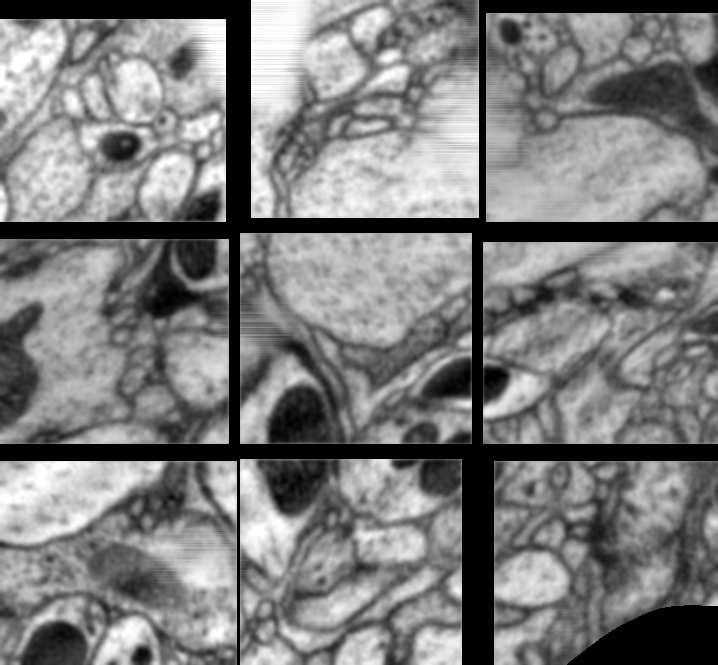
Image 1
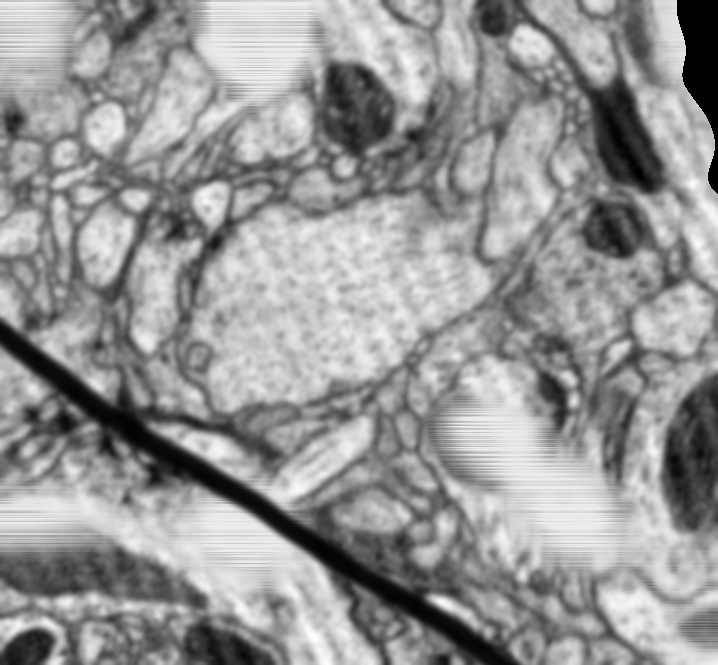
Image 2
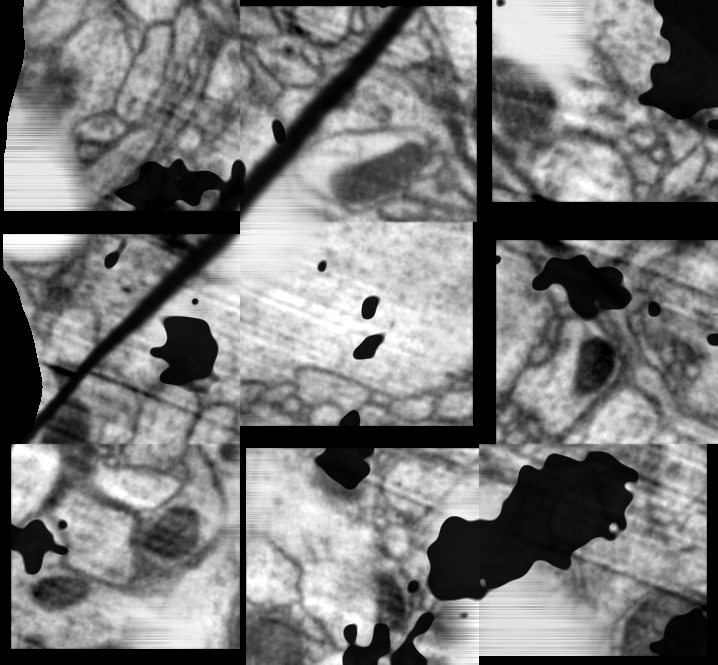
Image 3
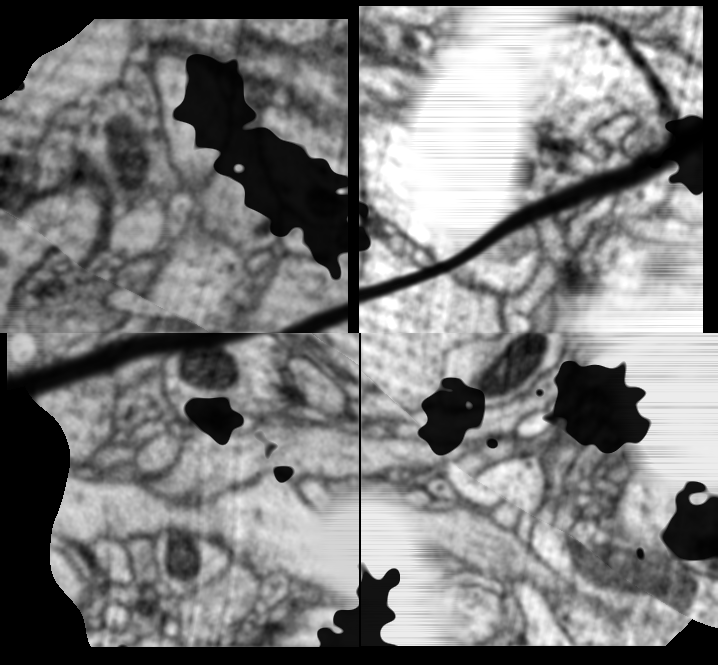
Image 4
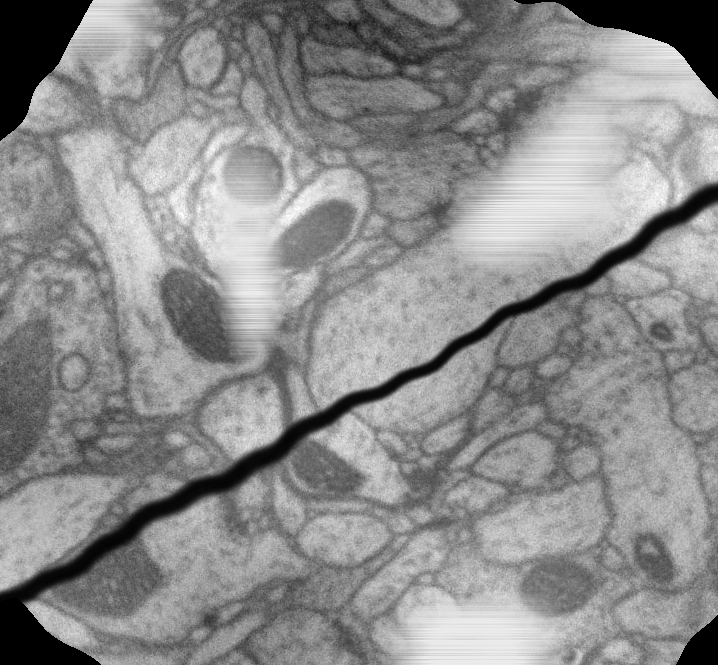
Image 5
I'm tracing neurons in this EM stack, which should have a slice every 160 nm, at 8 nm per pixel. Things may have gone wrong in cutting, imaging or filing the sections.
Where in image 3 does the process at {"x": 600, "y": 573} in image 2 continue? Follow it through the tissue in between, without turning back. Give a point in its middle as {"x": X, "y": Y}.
{"x": 147, "y": 74}

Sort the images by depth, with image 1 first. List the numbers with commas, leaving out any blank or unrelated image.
1, 5, 3, 2, 4

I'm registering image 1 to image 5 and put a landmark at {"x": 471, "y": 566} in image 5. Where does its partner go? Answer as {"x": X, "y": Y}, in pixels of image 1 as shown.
{"x": 195, "y": 84}

